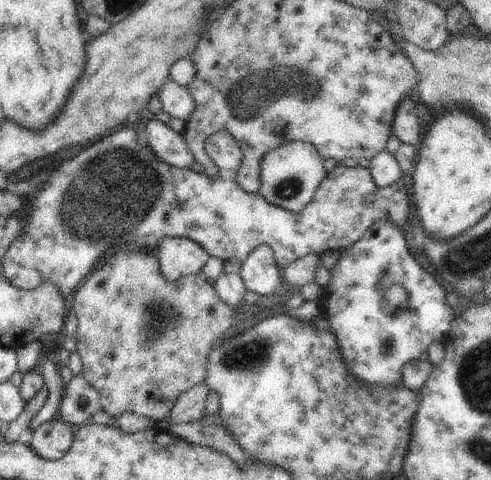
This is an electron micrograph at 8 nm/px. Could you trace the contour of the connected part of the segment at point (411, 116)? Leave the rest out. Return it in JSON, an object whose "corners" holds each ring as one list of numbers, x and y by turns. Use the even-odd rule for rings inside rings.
{"corners":[[406,97,396,109,392,125,392,132,402,143,420,143,422,131,420,131,420,120,416,102]]}

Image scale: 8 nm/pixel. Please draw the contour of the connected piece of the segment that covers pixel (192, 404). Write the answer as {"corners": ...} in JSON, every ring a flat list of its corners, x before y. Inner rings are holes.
{"corners":[[202,382,184,391,174,401,170,412,167,414,168,427,160,427,158,430,171,432,170,428,176,424,184,422,196,422,204,417,204,408,206,408,206,398,208,398,209,388]]}

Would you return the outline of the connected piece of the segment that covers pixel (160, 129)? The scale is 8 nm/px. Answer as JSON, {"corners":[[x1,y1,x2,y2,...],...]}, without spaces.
{"corners":[[153,116,146,124,145,132,148,134,146,144,159,161,179,169,188,169,194,164,185,138,170,125]]}

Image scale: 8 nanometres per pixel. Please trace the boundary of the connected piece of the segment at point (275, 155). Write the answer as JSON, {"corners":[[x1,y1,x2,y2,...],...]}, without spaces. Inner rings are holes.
{"corners":[[295,140,278,145,262,157,258,193,270,204,299,213,313,199,326,176,327,171,322,162,323,158,316,147,309,142]]}

